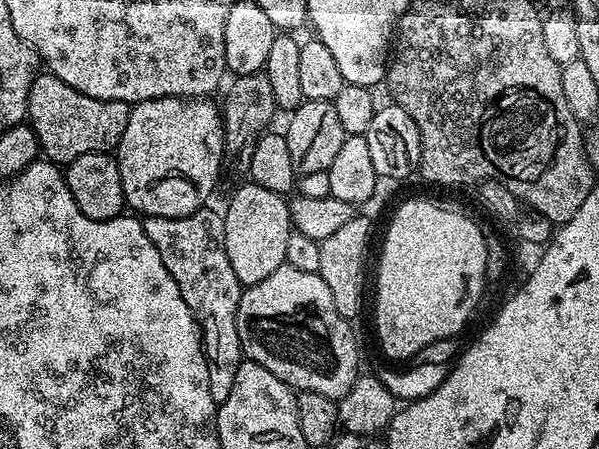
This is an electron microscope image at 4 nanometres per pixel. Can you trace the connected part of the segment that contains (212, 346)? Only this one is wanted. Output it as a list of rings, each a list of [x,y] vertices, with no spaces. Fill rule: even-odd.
[[[202,209],[187,217],[150,215],[144,224],[147,237],[151,237],[151,245],[159,249],[159,257],[163,257],[167,273],[175,277],[175,285],[179,285],[183,301],[187,301],[201,326],[201,342],[205,345],[207,361],[207,389],[211,389],[211,397],[220,405],[231,397],[235,373],[243,362],[237,328],[237,310],[243,288],[239,277],[235,277],[235,269],[231,269],[231,261],[227,261],[225,216],[220,210],[209,210]]]

